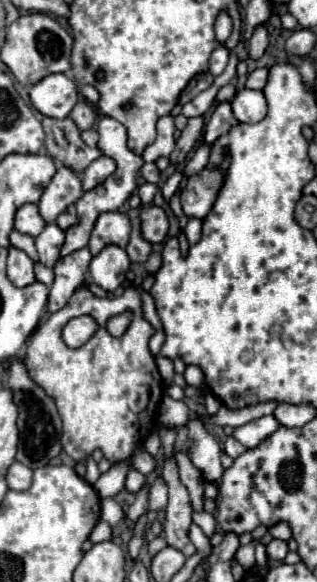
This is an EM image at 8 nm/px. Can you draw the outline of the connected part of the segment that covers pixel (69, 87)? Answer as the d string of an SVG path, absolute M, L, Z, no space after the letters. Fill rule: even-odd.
M64 73L48 75L32 85L32 105L46 117L64 119L76 103L76 83Z

